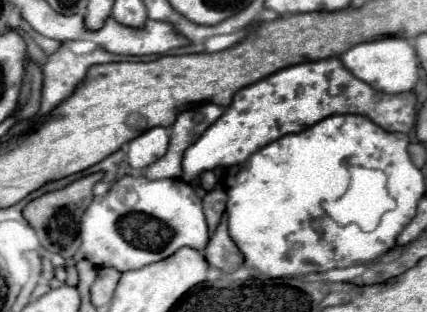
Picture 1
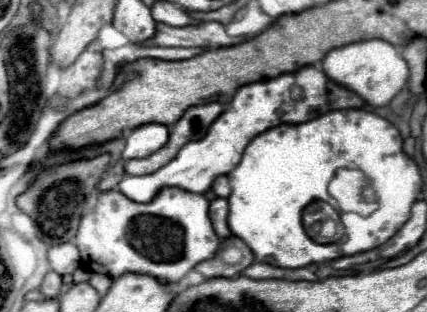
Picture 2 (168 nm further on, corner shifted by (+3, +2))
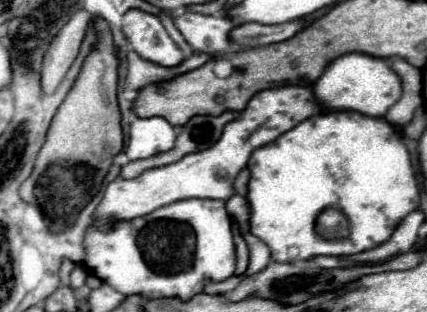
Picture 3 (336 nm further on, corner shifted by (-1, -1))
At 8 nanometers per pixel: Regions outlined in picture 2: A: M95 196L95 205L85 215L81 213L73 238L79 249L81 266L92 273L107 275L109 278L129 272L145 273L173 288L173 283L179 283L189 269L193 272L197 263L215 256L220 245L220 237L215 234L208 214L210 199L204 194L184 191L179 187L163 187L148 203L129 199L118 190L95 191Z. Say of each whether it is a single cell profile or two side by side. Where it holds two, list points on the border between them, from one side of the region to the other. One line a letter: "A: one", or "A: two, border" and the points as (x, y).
A: one

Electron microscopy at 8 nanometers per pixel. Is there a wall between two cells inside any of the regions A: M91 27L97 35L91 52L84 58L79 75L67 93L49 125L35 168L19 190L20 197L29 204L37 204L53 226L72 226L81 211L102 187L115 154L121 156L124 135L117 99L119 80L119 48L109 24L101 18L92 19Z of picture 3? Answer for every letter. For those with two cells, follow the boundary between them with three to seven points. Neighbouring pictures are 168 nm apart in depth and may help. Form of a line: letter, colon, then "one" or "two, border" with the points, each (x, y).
A: one

